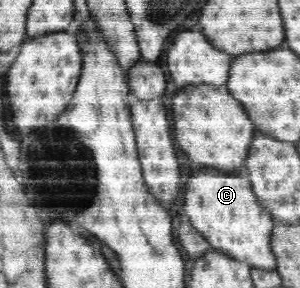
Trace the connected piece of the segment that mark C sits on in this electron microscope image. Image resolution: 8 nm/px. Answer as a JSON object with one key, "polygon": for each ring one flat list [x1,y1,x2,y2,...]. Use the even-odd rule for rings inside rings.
{"polygon":[[201,172,191,175,185,185,185,204,182,208,190,224,209,241,213,250,225,253,238,261,245,261,252,267,275,270,277,258,272,250,272,230,277,224,271,214,257,200,252,182,246,172,219,174]]}

